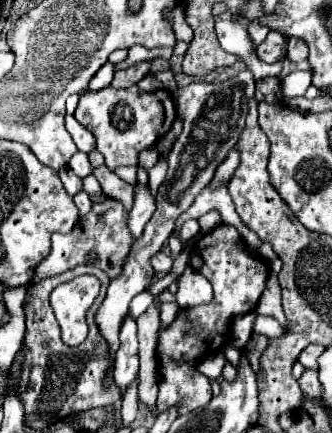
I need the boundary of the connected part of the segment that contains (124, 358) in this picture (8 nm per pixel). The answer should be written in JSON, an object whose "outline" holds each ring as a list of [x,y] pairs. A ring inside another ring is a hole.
{"outline":[[[127,315],[121,323],[121,331],[119,331],[119,349],[115,353],[115,369],[113,369],[113,377],[115,383],[121,387],[121,391],[127,389],[127,385],[131,381],[137,379],[137,371],[139,371],[139,355],[137,355],[137,323],[131,315]]]}

